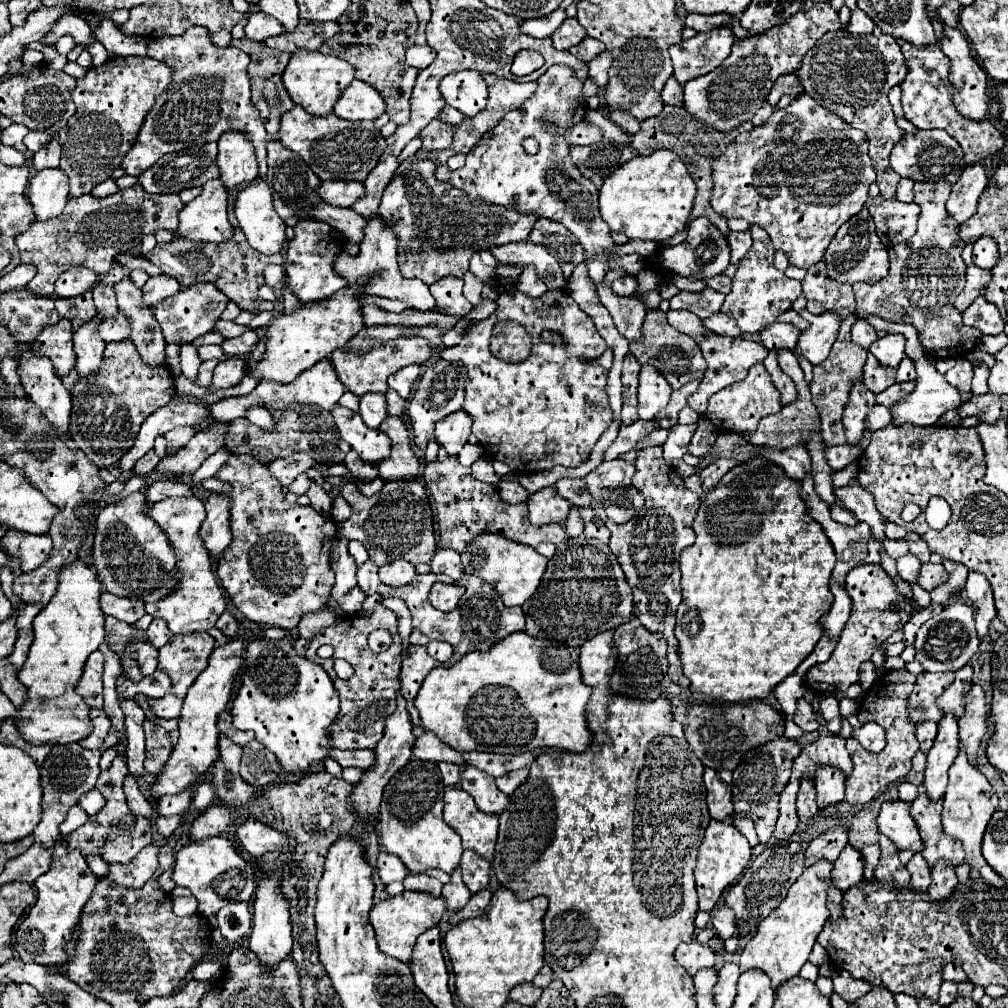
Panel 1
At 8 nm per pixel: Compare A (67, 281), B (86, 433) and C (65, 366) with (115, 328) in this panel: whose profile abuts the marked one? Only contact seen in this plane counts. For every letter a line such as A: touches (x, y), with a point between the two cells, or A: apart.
A: apart
B: touches (118, 341)
C: apart

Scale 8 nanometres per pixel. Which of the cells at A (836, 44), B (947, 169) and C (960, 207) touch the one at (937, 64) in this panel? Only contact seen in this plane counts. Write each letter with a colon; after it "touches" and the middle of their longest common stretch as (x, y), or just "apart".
A: touches (904, 61)
B: touches (952, 137)
C: touches (975, 162)

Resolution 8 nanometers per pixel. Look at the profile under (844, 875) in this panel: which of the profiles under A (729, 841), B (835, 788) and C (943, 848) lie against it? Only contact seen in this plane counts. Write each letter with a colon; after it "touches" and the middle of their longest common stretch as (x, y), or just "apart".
A: apart
B: apart
C: apart

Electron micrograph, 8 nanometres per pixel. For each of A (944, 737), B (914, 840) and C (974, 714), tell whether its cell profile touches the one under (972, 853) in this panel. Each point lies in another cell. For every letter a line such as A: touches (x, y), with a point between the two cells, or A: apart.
A: touches (948, 774)
B: apart
C: touches (967, 757)

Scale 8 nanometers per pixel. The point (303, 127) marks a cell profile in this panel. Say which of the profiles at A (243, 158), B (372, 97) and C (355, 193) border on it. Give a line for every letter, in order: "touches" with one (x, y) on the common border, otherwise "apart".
A: apart
B: touches (350, 120)
C: touches (341, 180)

